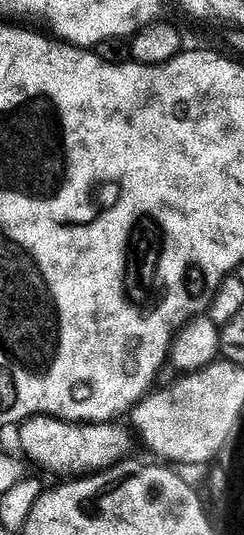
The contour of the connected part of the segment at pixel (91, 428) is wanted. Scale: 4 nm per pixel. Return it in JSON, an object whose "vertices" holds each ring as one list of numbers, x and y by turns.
{"vertices":[[37,415,23,422,17,432,20,449,29,462,32,460,38,465,64,471,103,471,119,466,128,453,129,430,114,428,116,427,108,423,77,423,64,421,60,417]]}

